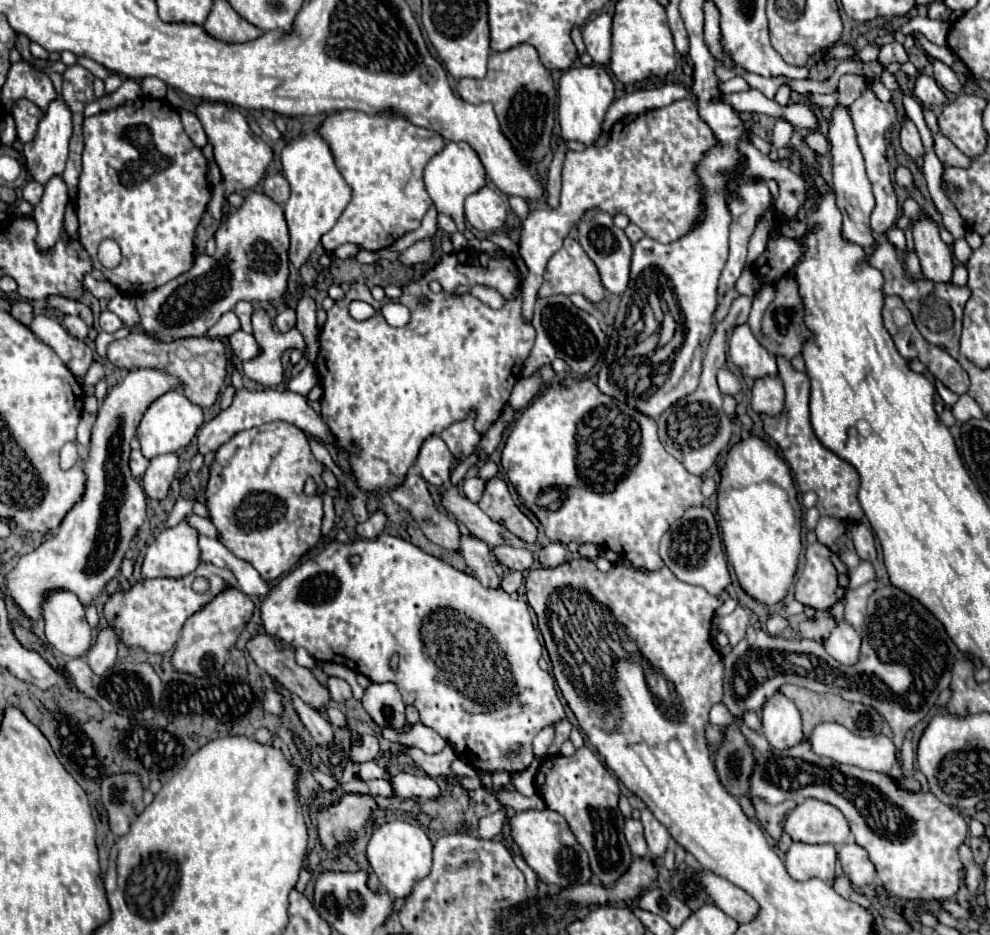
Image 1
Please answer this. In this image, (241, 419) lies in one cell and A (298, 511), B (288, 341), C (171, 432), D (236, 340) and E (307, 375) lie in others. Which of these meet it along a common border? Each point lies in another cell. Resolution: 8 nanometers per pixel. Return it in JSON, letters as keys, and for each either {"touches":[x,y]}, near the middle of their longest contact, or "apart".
{"A":{"touches":[262,424]},"B":{"touches":[268,387]},"C":{"touches":[197,431]},"D":"apart","E":{"touches":[295,392]}}

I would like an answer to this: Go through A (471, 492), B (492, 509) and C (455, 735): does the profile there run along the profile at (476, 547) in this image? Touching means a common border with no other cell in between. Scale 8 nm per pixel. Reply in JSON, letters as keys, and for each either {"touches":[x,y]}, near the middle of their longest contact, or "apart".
{"A":"apart","B":"apart","C":{"touches":[483,585]}}

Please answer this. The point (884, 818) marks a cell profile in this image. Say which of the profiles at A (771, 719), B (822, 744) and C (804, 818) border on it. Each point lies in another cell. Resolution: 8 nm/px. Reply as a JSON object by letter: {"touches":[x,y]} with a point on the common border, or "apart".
{"A":{"touches":[786,748]},"B":{"touches":[843,763]},"C":{"touches":[833,806]}}

